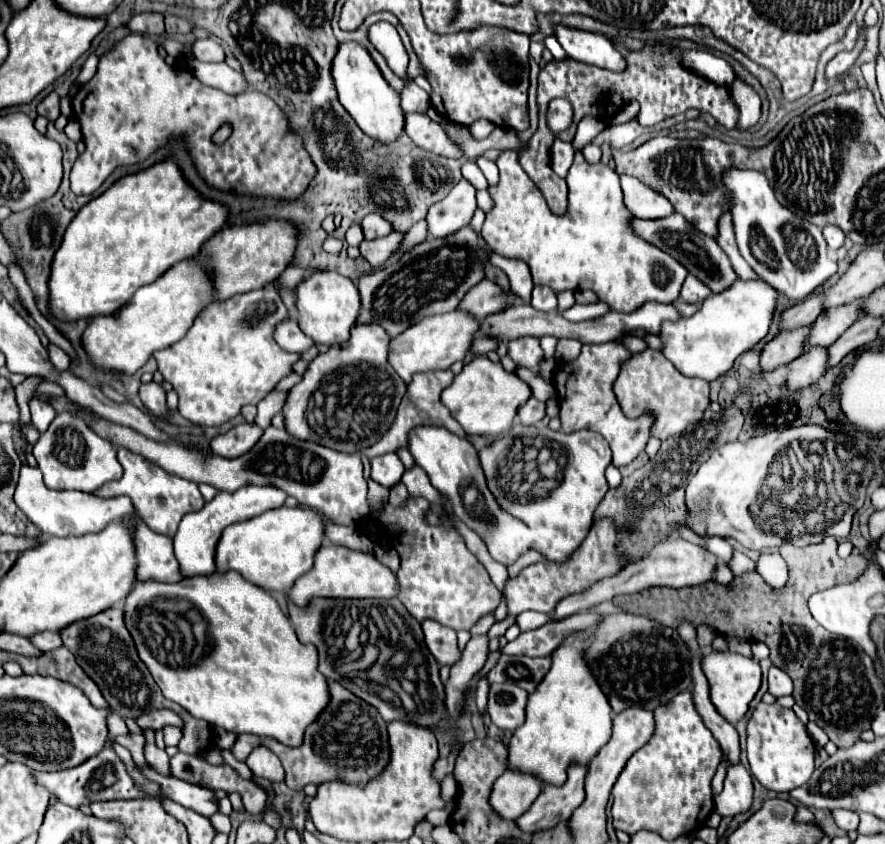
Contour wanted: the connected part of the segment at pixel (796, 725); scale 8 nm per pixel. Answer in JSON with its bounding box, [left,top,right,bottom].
[747,703,815,793]

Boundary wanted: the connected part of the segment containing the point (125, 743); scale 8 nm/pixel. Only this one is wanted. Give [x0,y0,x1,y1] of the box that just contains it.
[115,732,147,763]

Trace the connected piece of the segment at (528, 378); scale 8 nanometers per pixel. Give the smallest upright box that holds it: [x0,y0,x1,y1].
[516,366,557,402]

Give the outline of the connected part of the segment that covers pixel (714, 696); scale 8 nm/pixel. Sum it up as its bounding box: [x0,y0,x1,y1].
[701,651,761,725]

